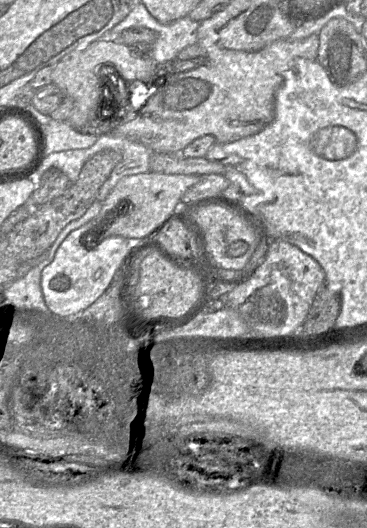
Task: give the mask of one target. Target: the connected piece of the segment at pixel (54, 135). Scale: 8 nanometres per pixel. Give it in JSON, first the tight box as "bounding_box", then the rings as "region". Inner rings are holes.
{"bounding_box":[31,107,99,155],"region":[[[33,107],[31,110],[38,116],[42,126],[46,139],[46,155],[53,152],[89,148],[98,139],[99,134],[81,132],[68,122],[57,121],[50,115],[41,114]]]}

